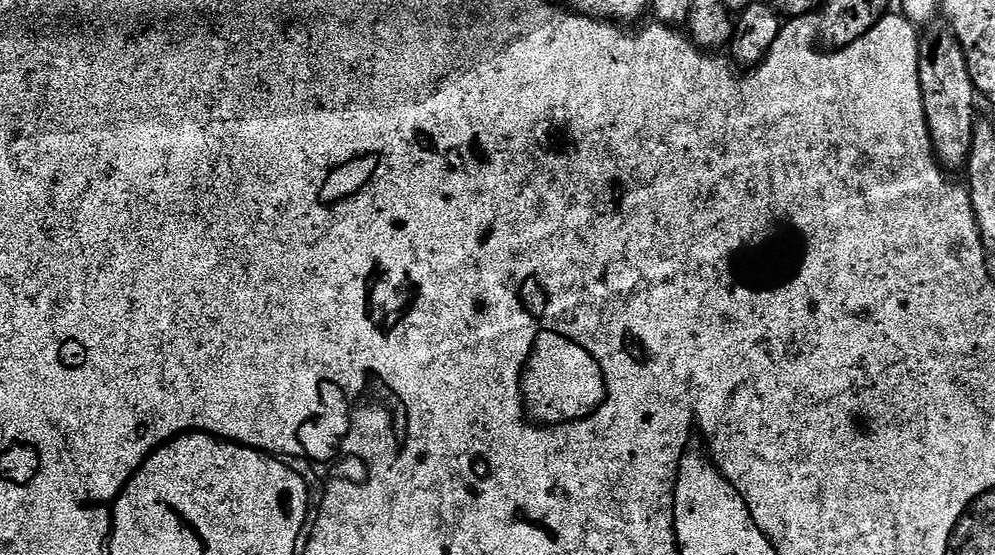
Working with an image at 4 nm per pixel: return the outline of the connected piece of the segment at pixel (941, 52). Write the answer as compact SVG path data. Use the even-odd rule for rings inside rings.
M947 26L932 27L925 27L920 36L918 78L922 90L922 106L936 159L945 169L963 169L968 163L974 138L974 126L978 119L975 108L978 93L970 78L966 54L956 35Z

